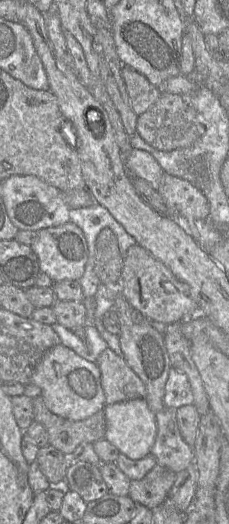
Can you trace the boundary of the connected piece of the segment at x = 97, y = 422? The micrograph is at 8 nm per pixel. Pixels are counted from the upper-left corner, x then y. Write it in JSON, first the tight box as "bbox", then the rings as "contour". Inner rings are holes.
{"bbox":[33,396,106,456],"contour":[[[41,396],[33,398],[34,420],[41,423],[48,432],[49,444],[66,456],[71,456],[75,449],[82,443],[94,443],[105,438],[106,420],[104,411],[99,411],[91,417],[81,420],[72,421],[55,415],[46,407]]]}

